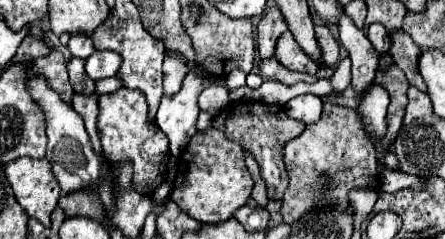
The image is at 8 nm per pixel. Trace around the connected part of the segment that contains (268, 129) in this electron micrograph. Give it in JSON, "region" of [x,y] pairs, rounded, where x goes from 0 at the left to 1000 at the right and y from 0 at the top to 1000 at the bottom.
{"region":[[[519,423],[506,456],[497,456],[474,498],[474,531],[501,548],[519,590],[537,598],[546,623],[555,623],[573,657],[573,674],[587,699],[591,757],[600,774],[600,824],[631,833],[645,791],[645,724],[640,724],[631,623],[645,590],[676,565],[685,523],[667,498],[654,498],[640,448],[631,439],[604,439],[591,423]]]}

